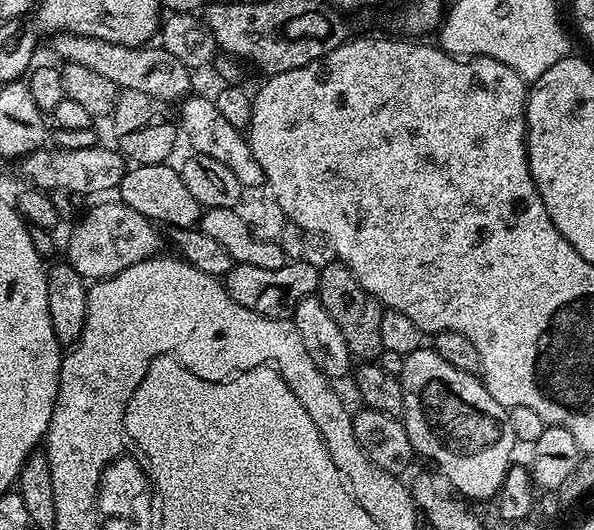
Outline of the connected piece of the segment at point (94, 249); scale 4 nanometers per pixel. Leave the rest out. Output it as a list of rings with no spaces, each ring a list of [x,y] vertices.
[[[119,200],[92,207],[82,224],[74,224],[66,245],[68,263],[85,280],[95,282],[113,277],[138,262],[153,259],[159,252],[159,229],[144,215]]]

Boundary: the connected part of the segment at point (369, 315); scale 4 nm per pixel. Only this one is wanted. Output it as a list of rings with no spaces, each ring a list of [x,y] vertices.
[[[331,262],[320,268],[320,277],[315,295],[320,297],[322,306],[326,306],[326,311],[330,313],[330,318],[334,318],[334,323],[338,326],[342,338],[346,338],[346,346],[350,354],[360,362],[379,361],[382,346],[382,314],[385,309],[380,301],[375,300],[354,278],[354,274],[349,270],[347,264]]]

